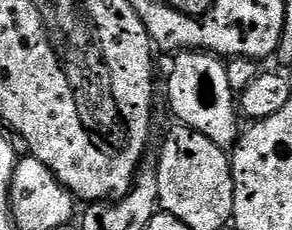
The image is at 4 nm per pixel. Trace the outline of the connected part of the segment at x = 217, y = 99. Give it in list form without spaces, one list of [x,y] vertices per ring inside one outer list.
[[[185,51],[171,58],[172,70],[168,73],[168,105],[175,120],[190,127],[220,149],[232,151],[236,148],[242,132],[241,114],[238,112],[238,95],[230,87],[226,76],[226,64],[215,53]]]

